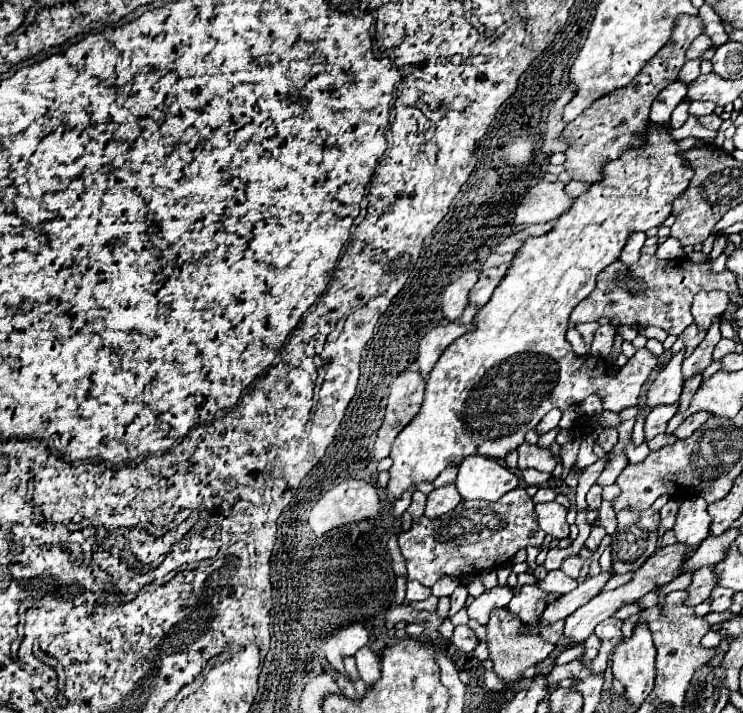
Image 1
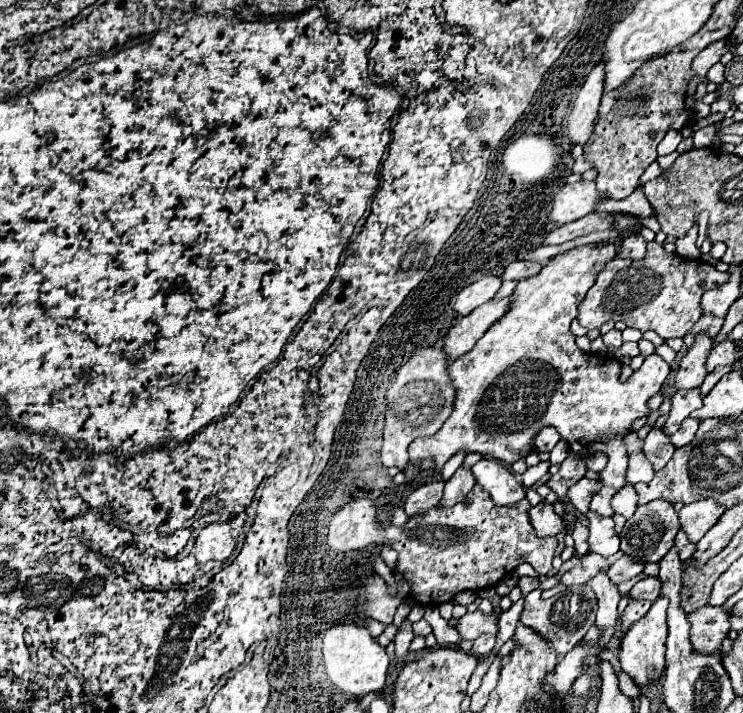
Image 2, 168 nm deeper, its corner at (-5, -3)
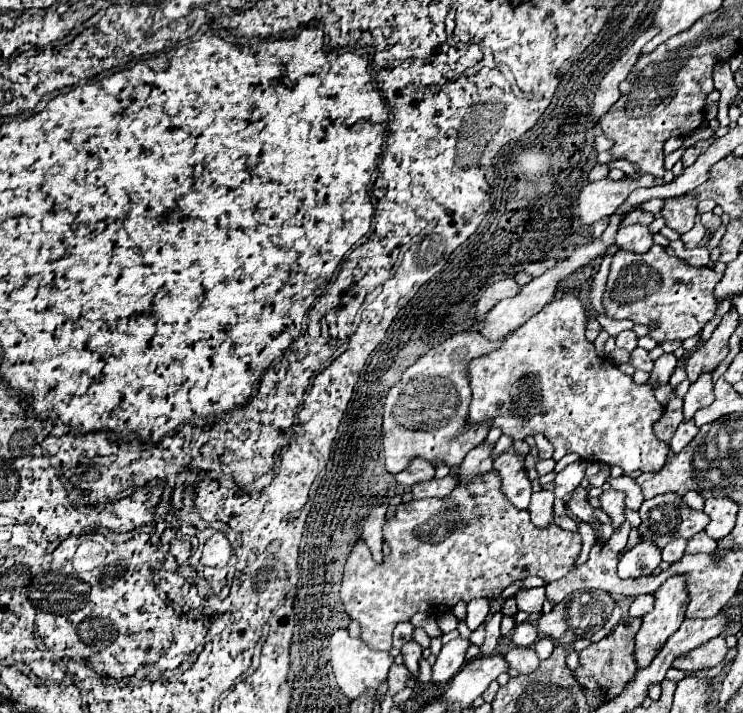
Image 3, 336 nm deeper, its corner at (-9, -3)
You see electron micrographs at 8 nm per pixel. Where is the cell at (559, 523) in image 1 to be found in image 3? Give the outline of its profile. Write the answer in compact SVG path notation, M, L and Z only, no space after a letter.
M537 491L531 497L531 521L537 527L547 527L549 523L553 523L553 491Z

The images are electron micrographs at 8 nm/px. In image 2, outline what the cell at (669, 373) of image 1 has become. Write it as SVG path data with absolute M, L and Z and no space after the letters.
M699 333L695 337L695 345L679 363L679 371L675 375L675 389L695 389L703 383L707 375L705 359L711 351L711 343L713 339L707 333Z

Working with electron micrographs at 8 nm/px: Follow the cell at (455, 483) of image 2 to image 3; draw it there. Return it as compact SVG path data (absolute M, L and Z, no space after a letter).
M483 441L479 447L473 447L465 455L463 463L459 465L459 479L461 481L471 481L477 475L483 475L483 473L491 471L493 469L491 451L493 451L493 443L487 443L487 441Z

